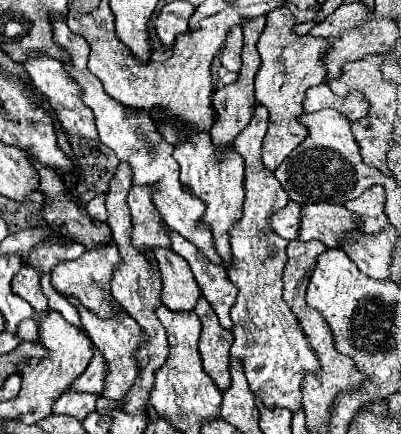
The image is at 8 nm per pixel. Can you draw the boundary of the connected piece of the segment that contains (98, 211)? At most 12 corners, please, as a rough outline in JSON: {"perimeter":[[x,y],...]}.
{"perimeter":[[96,195],[86,203],[92,219],[106,221],[108,211],[104,207],[104,195]]}

